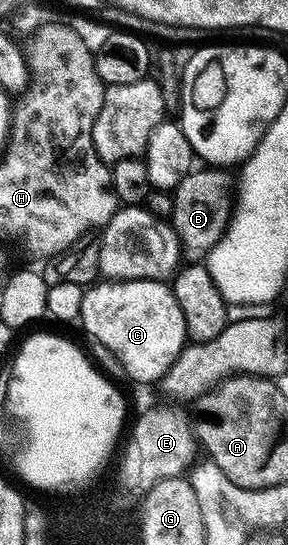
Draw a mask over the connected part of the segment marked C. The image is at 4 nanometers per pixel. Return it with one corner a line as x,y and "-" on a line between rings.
102,280
91,285
82,296
80,326
114,353
123,372
134,382
157,383
188,342
184,312
180,312
173,289
165,281

